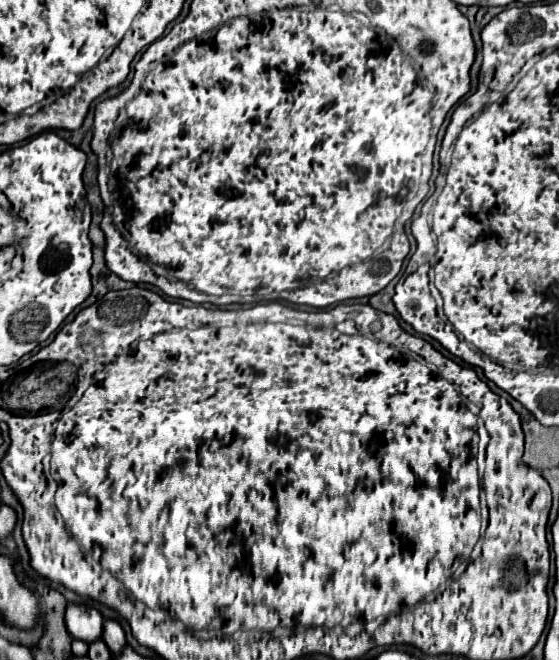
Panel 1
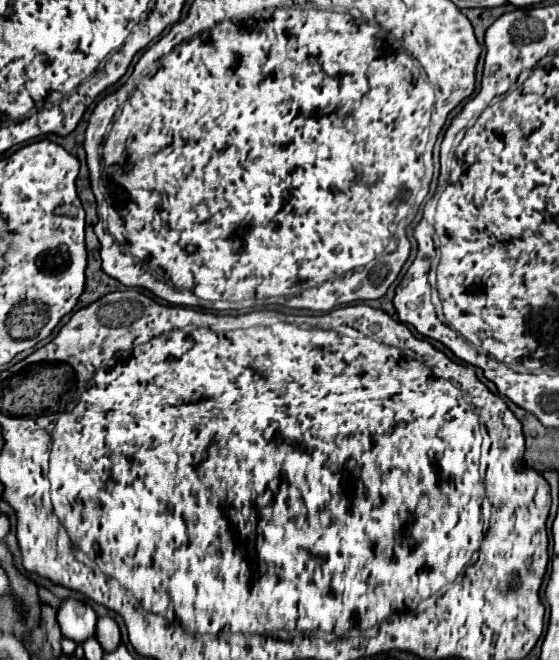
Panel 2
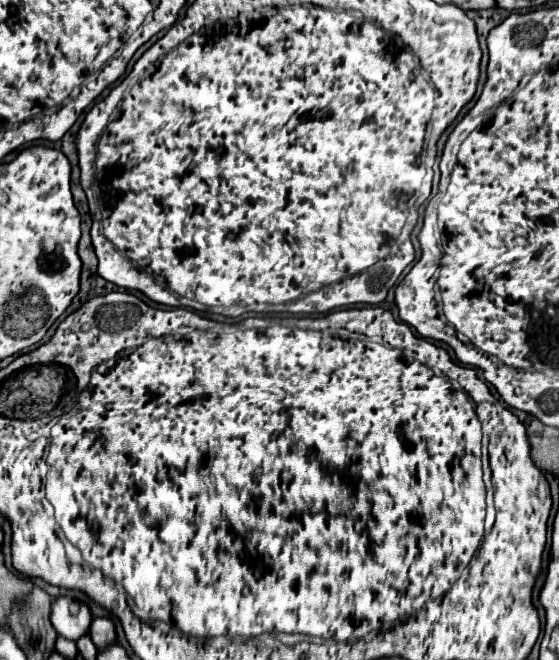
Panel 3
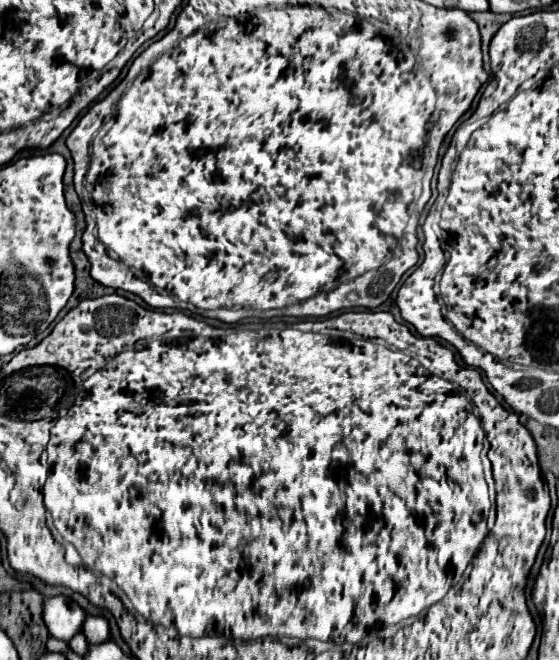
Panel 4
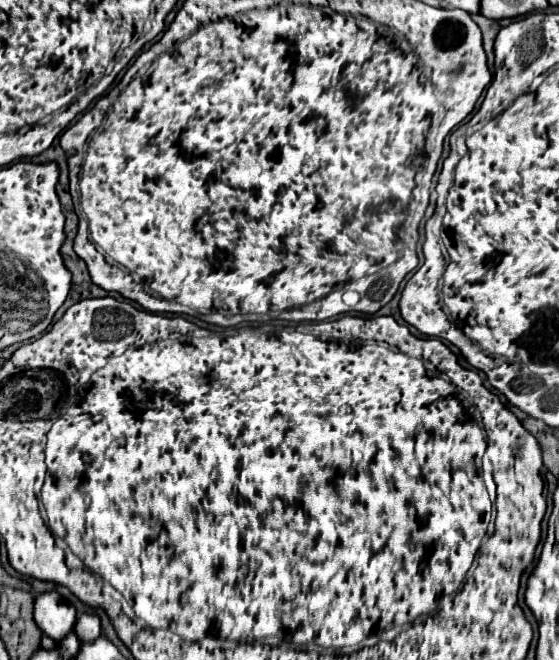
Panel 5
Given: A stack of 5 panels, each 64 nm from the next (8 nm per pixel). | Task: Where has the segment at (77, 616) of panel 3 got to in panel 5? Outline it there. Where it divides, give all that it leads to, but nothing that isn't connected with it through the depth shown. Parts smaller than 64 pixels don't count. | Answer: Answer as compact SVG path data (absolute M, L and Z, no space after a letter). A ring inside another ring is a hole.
M56 590L44 592L34 598L34 620L46 636L58 642L68 632L72 632L76 622L76 608L60 598Z

